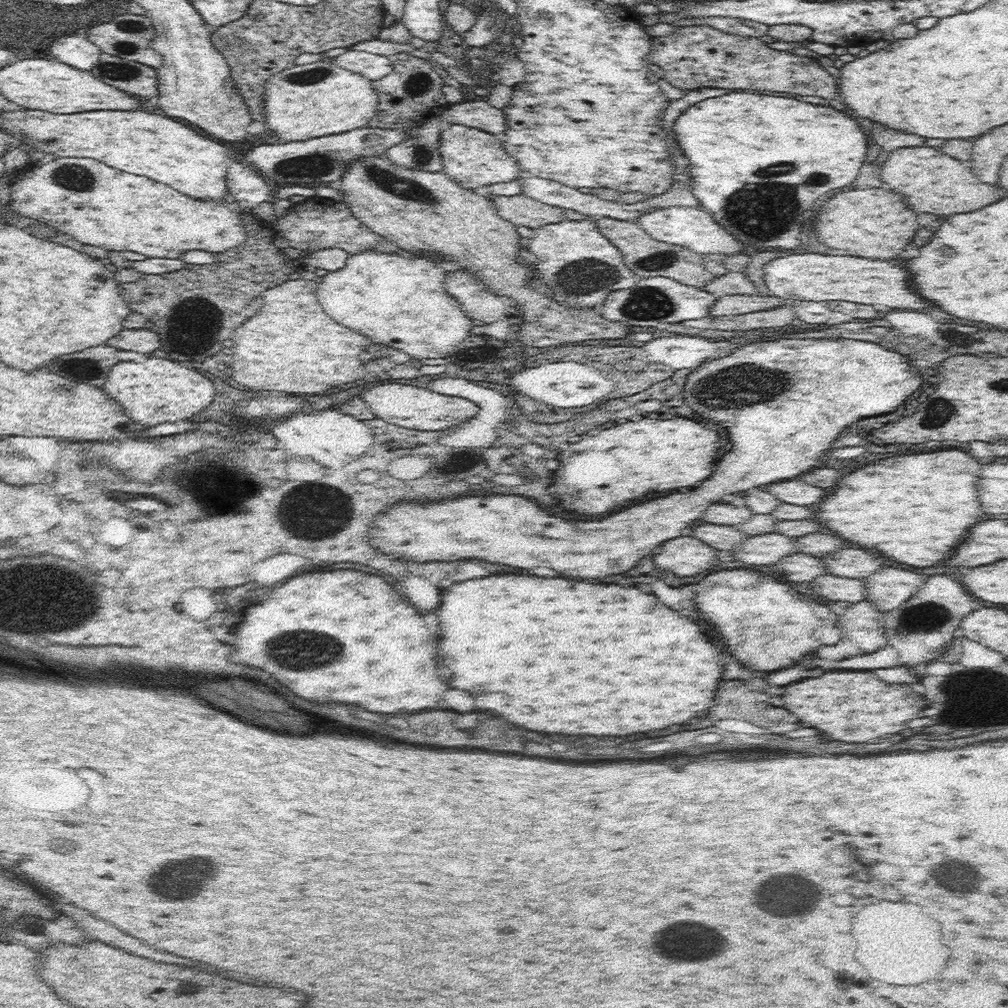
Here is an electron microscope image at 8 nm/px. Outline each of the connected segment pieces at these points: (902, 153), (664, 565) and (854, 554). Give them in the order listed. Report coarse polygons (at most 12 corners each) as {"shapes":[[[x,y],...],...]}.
{"shapes":[[[928,146],[891,151],[882,182],[916,212],[972,212],[1004,196]],[[697,538],[664,542],[652,558],[662,570],[692,576],[721,555]],[[842,548],[821,561],[825,572],[865,579],[884,566],[862,548]]]}

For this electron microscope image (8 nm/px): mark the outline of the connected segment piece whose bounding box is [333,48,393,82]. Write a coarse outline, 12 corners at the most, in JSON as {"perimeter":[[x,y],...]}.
{"perimeter":[[348,49],[340,68],[377,81],[393,71],[388,56]]}

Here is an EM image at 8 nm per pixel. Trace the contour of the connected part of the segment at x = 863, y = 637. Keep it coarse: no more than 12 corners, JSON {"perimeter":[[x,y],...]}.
{"perimeter":[[852,603],[837,618],[841,638],[864,652],[886,646],[883,612]]}

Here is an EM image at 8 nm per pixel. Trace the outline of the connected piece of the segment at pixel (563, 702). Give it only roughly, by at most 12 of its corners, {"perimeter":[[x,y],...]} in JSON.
{"perimeter":[[488,576],[438,670],[528,730],[702,716],[720,648],[654,594]]}

